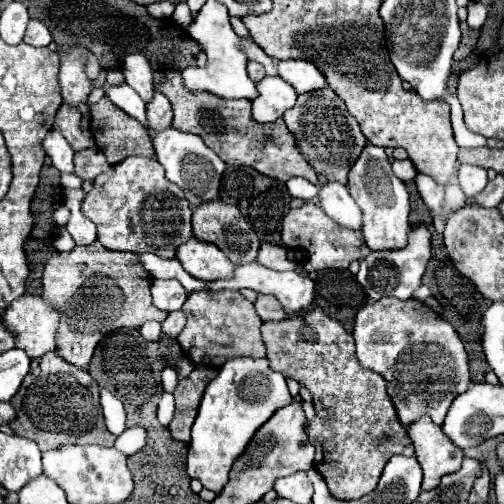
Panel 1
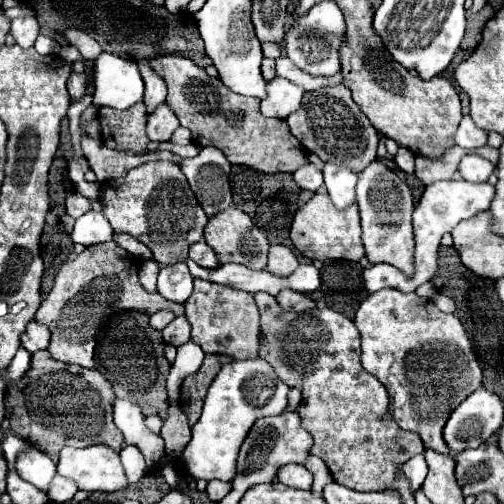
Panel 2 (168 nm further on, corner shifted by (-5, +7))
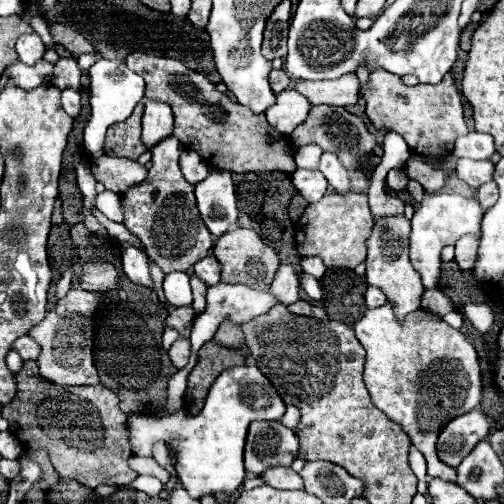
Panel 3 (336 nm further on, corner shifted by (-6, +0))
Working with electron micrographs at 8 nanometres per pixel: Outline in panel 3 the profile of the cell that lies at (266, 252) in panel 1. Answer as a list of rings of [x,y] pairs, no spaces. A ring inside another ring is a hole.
[[[280,264],[280,270],[276,272],[276,278],[270,286],[270,294],[276,296],[276,300],[284,306],[294,304],[300,296],[300,284],[298,284],[298,274],[290,264]]]

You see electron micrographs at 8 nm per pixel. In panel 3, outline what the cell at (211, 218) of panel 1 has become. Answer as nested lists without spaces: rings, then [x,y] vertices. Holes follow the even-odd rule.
[[[236,228],[236,230],[226,232],[224,236],[218,238],[218,242],[212,250],[214,250],[216,260],[222,264],[224,282],[244,284],[254,290],[268,290],[274,280],[274,274],[278,272],[278,266],[280,266],[276,252],[268,244],[264,244],[264,240],[254,230],[248,230],[248,228]]]

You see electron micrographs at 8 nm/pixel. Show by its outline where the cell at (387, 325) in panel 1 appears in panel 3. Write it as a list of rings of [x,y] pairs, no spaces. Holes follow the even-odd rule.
[[[388,302],[376,310],[366,310],[366,314],[354,324],[354,332],[366,350],[364,382],[372,396],[372,402],[384,414],[388,414],[390,420],[398,422],[404,428],[404,432],[410,436],[412,444],[418,450],[422,450],[428,462],[428,474],[432,478],[456,482],[456,470],[442,464],[436,456],[436,438],[452,418],[466,414],[480,404],[482,380],[480,380],[480,366],[474,346],[464,338],[462,332],[450,328],[442,318],[426,310],[412,312],[410,316],[406,316],[402,324],[398,324]]]

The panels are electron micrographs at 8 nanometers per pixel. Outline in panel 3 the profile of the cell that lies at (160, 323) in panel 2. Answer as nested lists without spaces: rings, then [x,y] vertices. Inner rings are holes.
[[[182,306],[182,308],[172,308],[168,318],[166,318],[166,324],[176,328],[178,332],[184,332],[184,328],[194,320],[194,308],[192,306]]]

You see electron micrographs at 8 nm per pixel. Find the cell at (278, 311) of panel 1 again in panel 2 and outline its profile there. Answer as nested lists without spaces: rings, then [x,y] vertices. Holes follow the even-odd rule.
[[[283,289],[275,299],[277,299],[277,303],[279,303],[285,311],[301,313],[301,311],[307,311],[307,309],[315,307],[315,301],[311,301],[307,295],[295,293],[295,291],[291,291],[291,289]]]

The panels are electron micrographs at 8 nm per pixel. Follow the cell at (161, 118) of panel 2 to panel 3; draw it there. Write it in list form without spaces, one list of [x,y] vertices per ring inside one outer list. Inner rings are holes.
[[[168,136],[158,143],[154,150],[150,150],[152,167],[148,171],[146,180],[134,188],[130,188],[130,192],[126,192],[122,196],[122,210],[124,210],[124,226],[140,238],[148,258],[162,268],[164,274],[170,274],[174,270],[182,270],[186,272],[188,268],[192,268],[198,260],[202,260],[208,250],[212,248],[212,234],[208,232],[206,224],[200,218],[200,212],[196,208],[196,198],[194,198],[194,186],[188,184],[180,172],[179,160],[184,147],[180,141],[174,136]]]

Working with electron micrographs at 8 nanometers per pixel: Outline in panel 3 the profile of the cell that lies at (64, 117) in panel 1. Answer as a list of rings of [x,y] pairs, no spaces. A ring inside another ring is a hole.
[[[60,58],[54,66],[50,84],[54,84],[60,90],[64,90],[64,88],[80,90],[80,76],[82,76],[82,70],[78,68],[76,58]]]

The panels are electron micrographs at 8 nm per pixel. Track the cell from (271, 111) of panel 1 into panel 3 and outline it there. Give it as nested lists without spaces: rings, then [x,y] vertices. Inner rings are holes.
[[[288,88],[278,94],[278,100],[274,106],[266,110],[268,124],[280,132],[282,136],[290,136],[302,120],[306,120],[310,112],[310,102],[296,90]]]

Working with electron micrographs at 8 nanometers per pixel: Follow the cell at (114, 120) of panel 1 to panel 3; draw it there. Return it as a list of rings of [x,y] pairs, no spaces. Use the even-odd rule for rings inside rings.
[[[144,104],[136,106],[132,116],[122,124],[112,124],[106,134],[104,152],[108,156],[122,156],[128,160],[138,160],[140,154],[146,152],[146,146],[140,140],[140,124],[142,124]]]

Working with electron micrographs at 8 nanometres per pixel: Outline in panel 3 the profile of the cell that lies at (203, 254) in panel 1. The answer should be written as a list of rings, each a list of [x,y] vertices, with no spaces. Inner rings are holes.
[[[206,256],[206,258],[198,260],[198,264],[194,266],[194,272],[208,286],[220,282],[220,264],[218,264],[218,260],[214,256]]]

